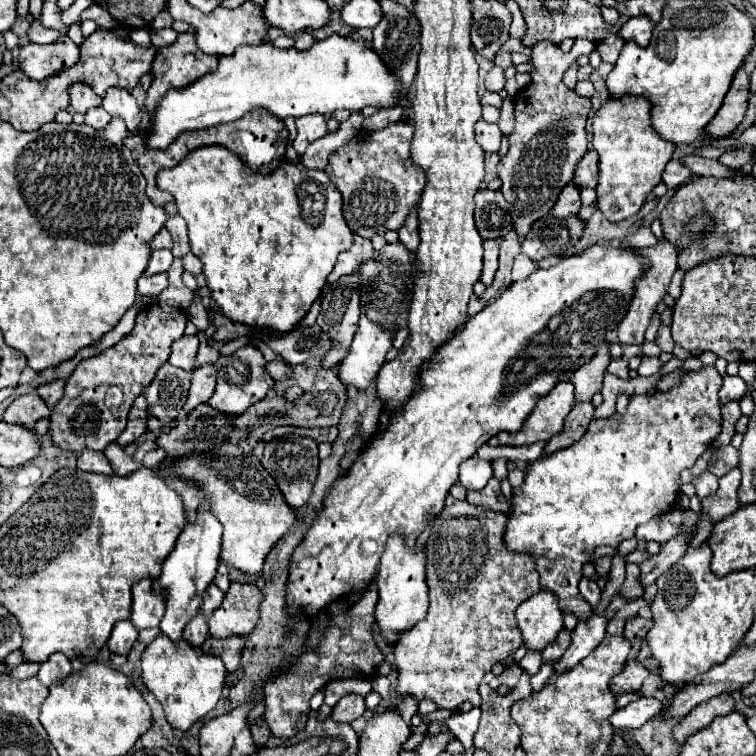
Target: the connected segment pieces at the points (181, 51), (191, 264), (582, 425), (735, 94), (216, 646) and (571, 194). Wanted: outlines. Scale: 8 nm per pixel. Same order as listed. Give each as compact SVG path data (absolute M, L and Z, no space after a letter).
M180 33L172 45L162 47L156 53L152 67L154 81L148 89L146 107L152 109L166 93L166 89L186 87L200 75L212 73L217 67L218 55L204 55L202 51L198 51L196 41L190 33Z
M192 253L184 255L182 257L182 263L184 263L184 269L190 271L192 275L200 275L202 273L202 261L196 255L192 255Z
M576 401L574 409L570 411L570 415L564 421L564 429L560 433L552 435L550 441L546 441L542 457L576 443L584 435L588 423L592 421L592 413L594 413L594 407L590 401Z
M744 69L736 71L720 111L716 113L716 117L706 127L706 133L712 139L730 135L738 127L738 123L744 119L744 113L748 107L748 95L750 95L748 87L750 87L750 75Z
M208 637L206 643L202 645L202 651L204 653L212 653L212 655L218 655L228 673L236 671L236 667L240 665L240 655L242 655L242 649L244 649L244 637L228 637L228 639L214 639L214 637Z
M568 183L568 187L564 187L564 191L560 193L560 199L556 201L556 207L552 207L552 215L564 219L564 217L574 217L580 211L580 193L578 189Z

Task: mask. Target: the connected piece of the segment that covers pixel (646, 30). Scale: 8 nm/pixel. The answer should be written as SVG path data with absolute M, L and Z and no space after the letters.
M640 15L640 17L632 17L622 29L620 29L620 37L624 41L634 41L638 43L640 47L648 47L650 43L650 37L652 37L652 31L654 31L654 23L646 17L646 15Z

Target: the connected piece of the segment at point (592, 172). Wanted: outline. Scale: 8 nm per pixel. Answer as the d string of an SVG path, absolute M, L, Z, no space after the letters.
M588 149L584 159L580 159L580 165L576 165L576 179L572 179L572 183L576 183L578 189L586 189L586 187L596 187L598 181L598 155L594 149Z

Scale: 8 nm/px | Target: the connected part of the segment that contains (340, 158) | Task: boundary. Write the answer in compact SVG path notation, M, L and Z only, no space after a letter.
M398 121L374 133L362 131L330 155L330 163L324 171L342 193L342 211L352 233L372 239L374 235L384 235L386 231L398 231L410 211L418 205L426 175L412 163L412 135L414 127Z

